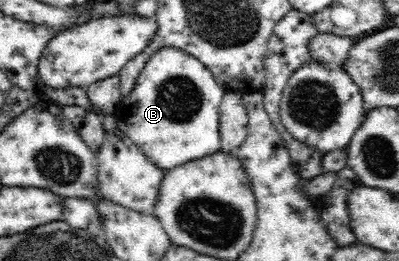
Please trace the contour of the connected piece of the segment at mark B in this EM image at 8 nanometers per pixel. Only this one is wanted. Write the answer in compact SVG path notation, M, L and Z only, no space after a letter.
M175 47L156 50L138 74L131 92L116 105L118 128L144 152L155 166L165 171L189 161L215 154L221 148L219 108L227 88L219 85L213 73L197 57Z

